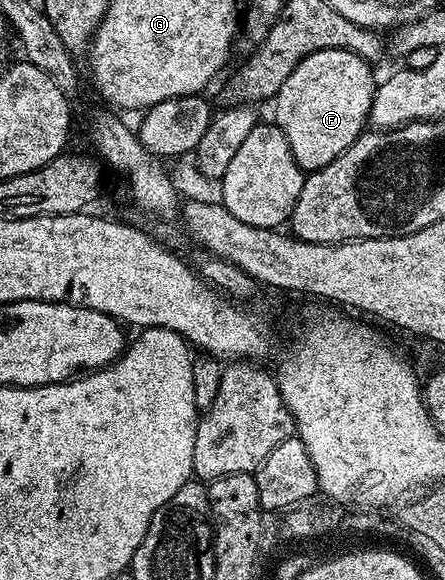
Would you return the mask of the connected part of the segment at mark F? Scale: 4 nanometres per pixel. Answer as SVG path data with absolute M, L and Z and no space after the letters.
M322 50L305 56L305 60L301 60L293 72L289 72L289 80L281 84L273 99L273 122L281 128L281 132L285 132L293 160L297 160L304 172L325 168L325 164L337 160L337 156L341 156L341 152L345 152L345 148L349 148L349 144L356 142L359 135L364 133L371 116L371 101L377 85L377 77L371 70L374 70L372 63L353 52Z

